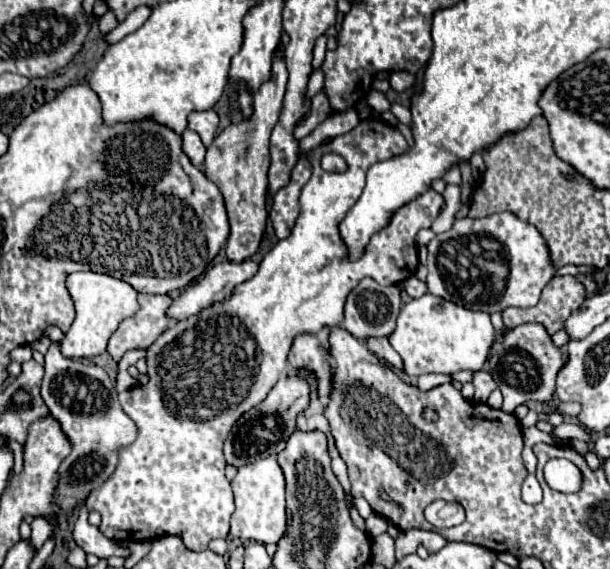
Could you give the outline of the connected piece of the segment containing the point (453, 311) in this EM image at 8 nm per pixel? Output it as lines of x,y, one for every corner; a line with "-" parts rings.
431,292
401,308
397,328
389,336
389,342
401,356
403,370
409,378
419,378
429,372
453,374
459,370
481,370
487,360
491,340
495,340
495,330
487,312
467,310
433,296

